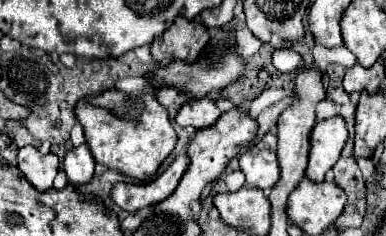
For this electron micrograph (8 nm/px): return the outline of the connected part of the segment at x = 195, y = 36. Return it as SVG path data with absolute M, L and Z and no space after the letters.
M177 18L173 26L157 36L151 44L151 56L153 60L161 62L165 58L169 60L183 60L193 62L209 42L207 28L201 22L193 22L187 18Z

